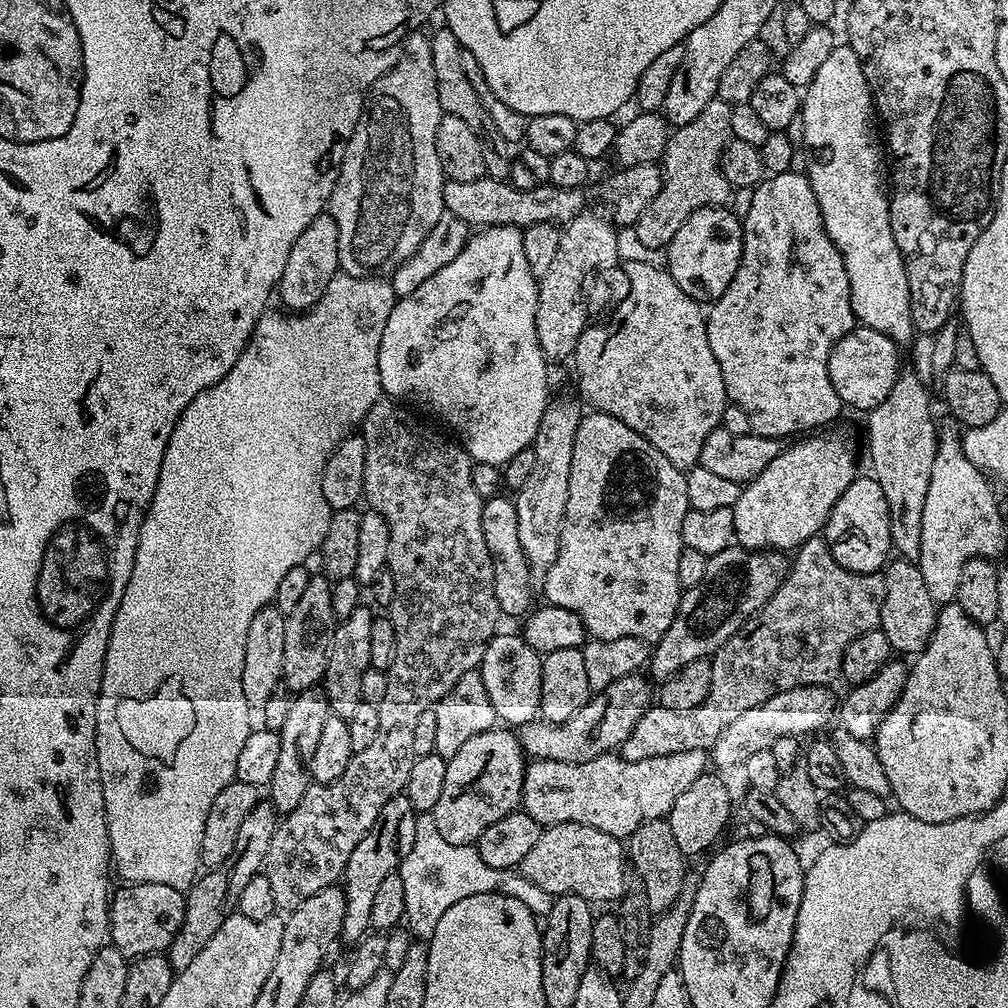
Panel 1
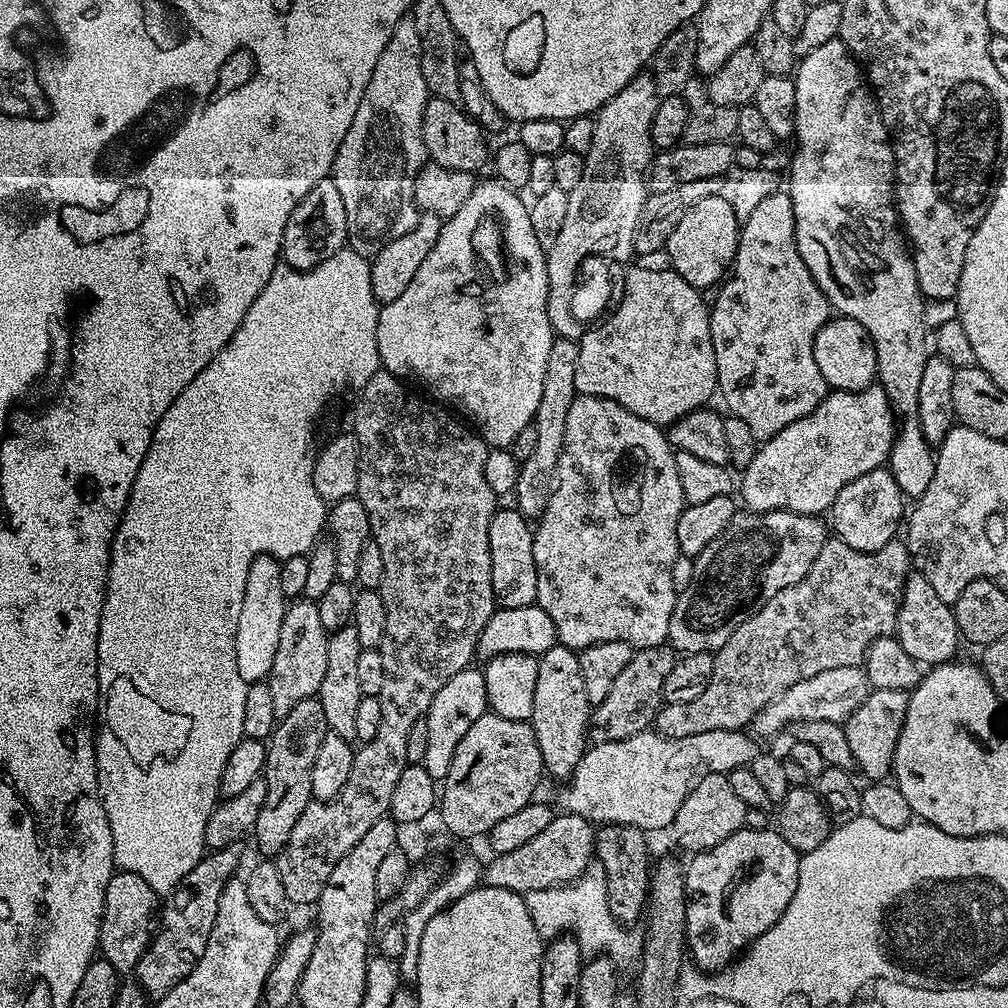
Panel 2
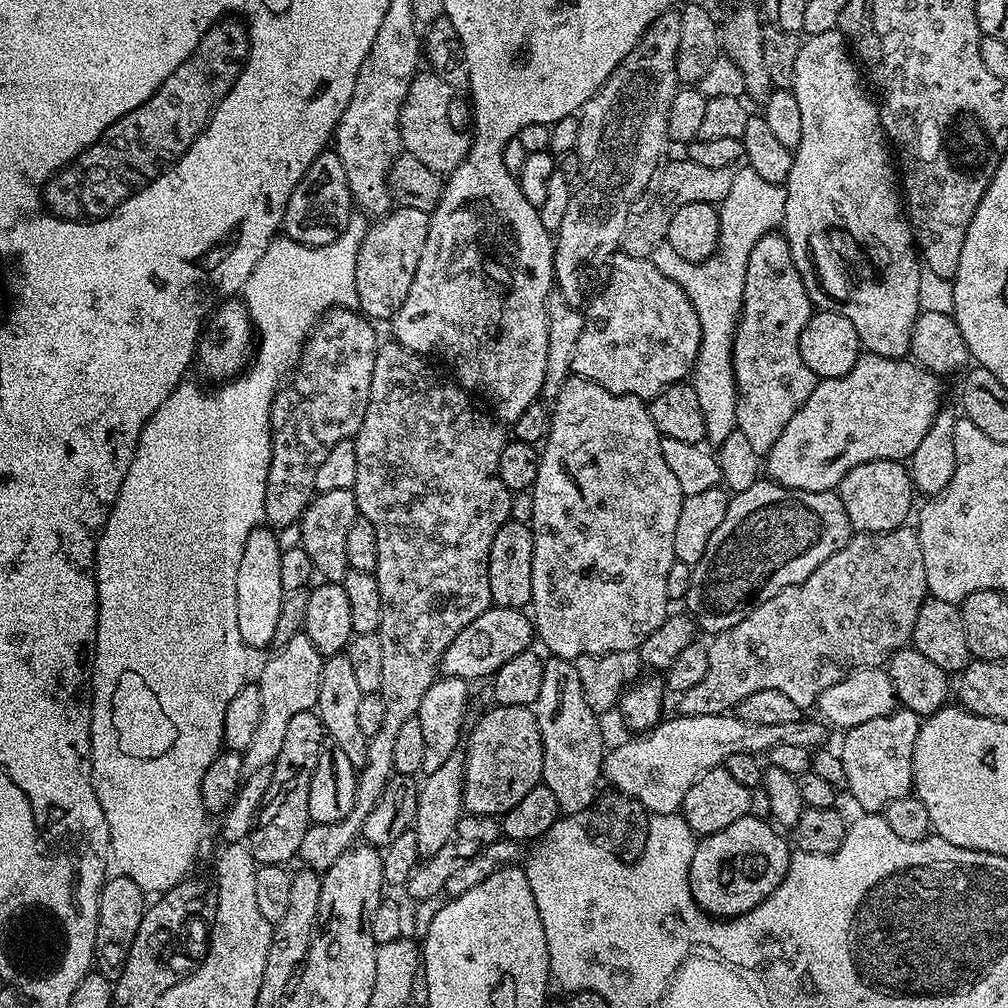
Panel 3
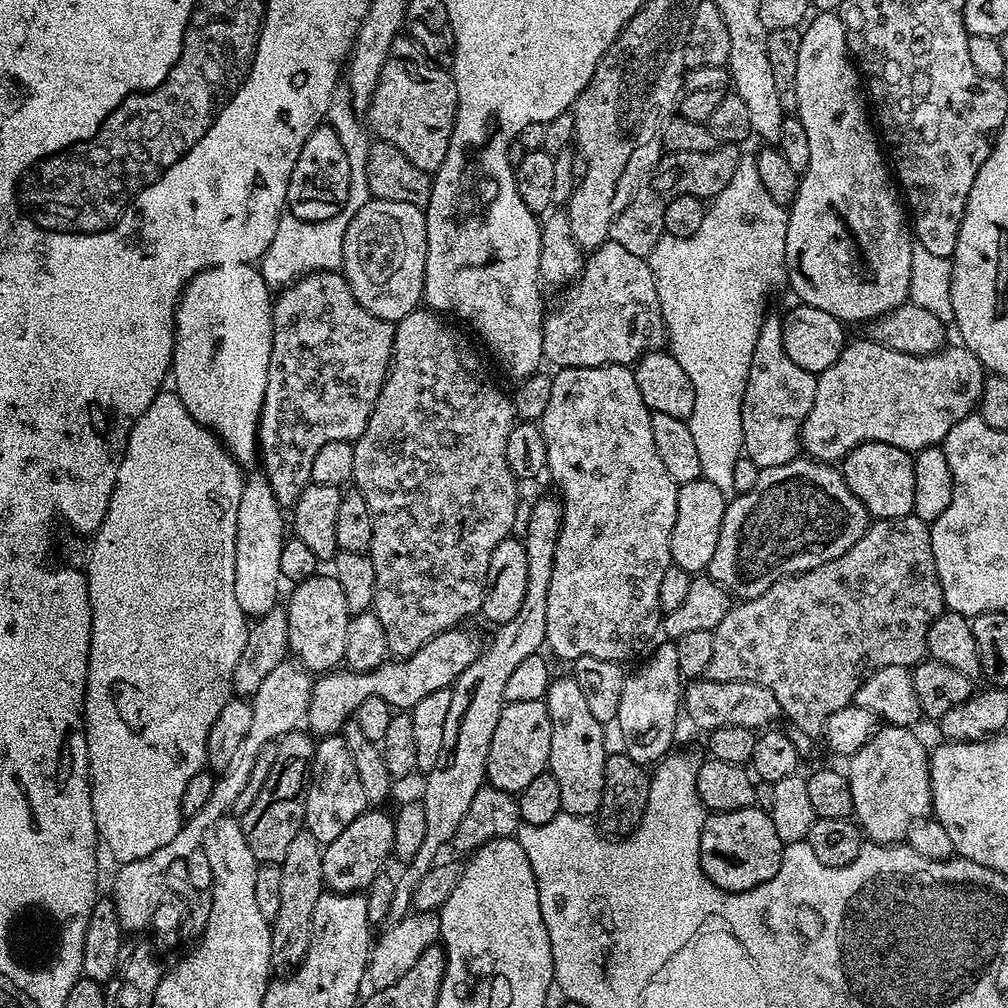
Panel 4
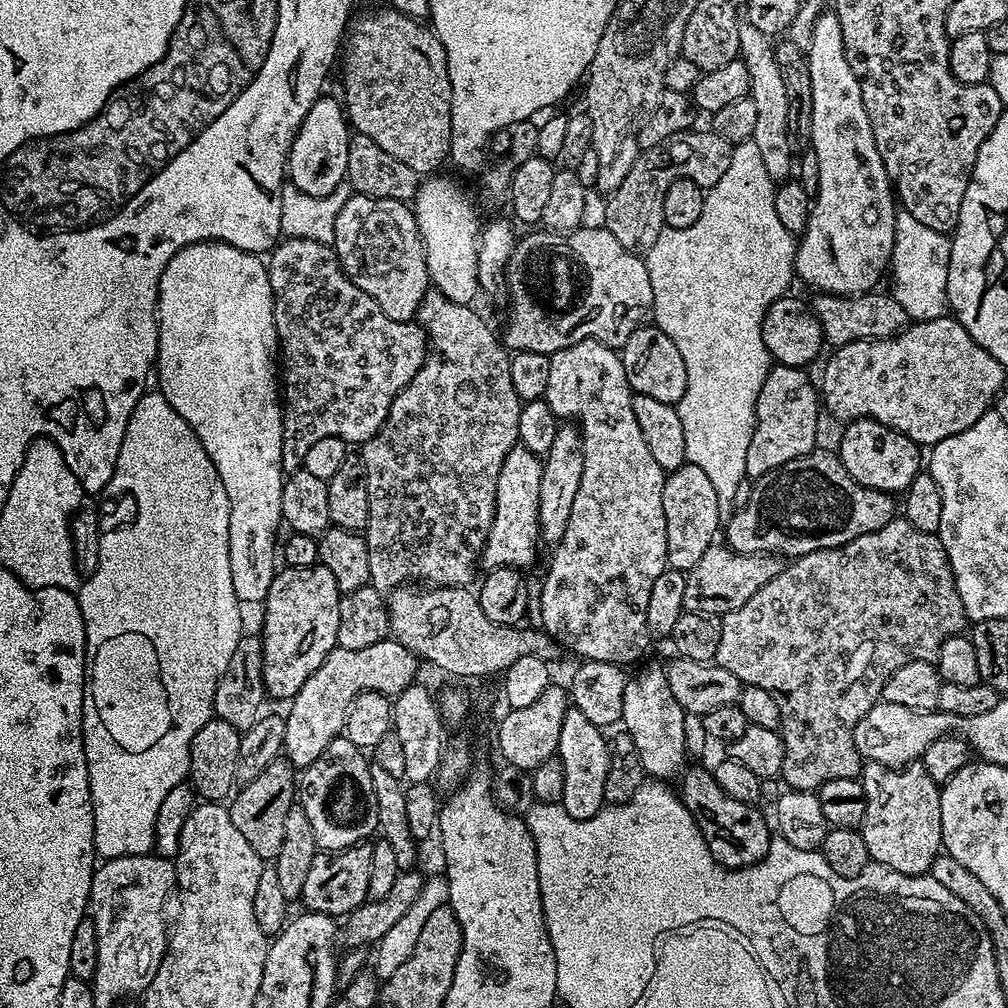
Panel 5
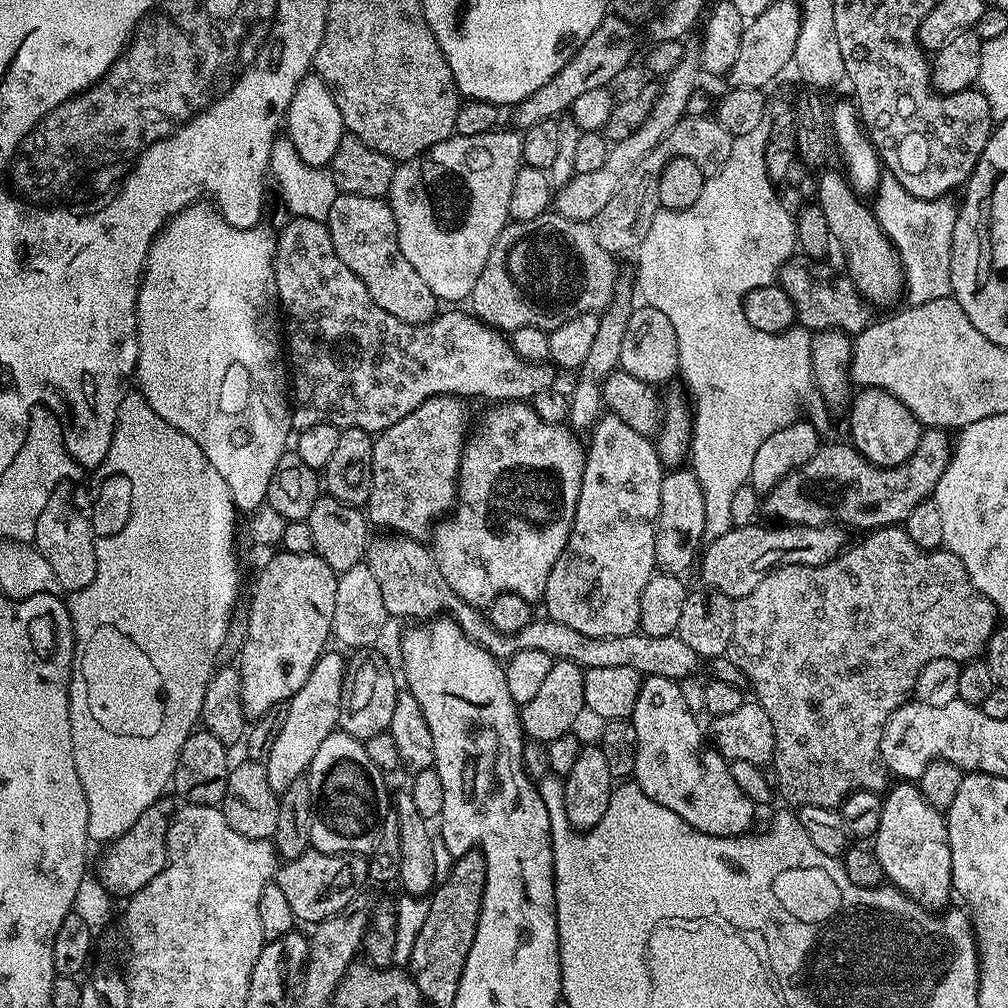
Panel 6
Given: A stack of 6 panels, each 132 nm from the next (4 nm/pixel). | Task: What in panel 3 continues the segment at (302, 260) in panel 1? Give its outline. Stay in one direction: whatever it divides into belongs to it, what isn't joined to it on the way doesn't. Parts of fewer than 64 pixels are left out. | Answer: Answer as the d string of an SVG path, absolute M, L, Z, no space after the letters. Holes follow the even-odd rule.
M325 150L310 162L306 174L302 174L298 186L294 186L294 194L290 194L290 202L284 211L282 232L294 242L302 242L306 246L326 246L342 234L353 216L354 201L346 170L335 151Z

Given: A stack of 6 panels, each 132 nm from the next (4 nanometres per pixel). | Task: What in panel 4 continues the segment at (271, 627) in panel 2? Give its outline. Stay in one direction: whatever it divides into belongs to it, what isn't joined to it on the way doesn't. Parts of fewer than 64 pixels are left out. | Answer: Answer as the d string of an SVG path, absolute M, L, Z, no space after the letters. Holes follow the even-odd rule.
M263 474L249 475L244 482L242 502L238 502L234 558L234 598L238 598L238 606L242 606L245 617L265 616L270 609L277 607L276 595L282 585L280 561L285 539L286 516L270 490L270 482L266 482Z

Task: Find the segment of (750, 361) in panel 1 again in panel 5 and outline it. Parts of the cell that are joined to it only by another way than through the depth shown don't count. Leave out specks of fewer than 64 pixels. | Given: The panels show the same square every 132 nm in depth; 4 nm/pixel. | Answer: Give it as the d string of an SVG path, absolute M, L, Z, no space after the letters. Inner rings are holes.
M776 364L766 374L756 403L756 425L746 450L746 477L755 482L766 474L817 451L816 431L820 428L822 400L817 385L804 368Z

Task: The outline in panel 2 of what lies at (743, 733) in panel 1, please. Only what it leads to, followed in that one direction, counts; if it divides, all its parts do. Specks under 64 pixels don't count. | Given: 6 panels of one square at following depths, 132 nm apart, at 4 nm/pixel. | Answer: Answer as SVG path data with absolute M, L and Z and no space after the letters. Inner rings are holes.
M838 666L838 670L822 670L822 674L814 674L814 678L794 682L790 690L774 698L774 702L770 702L754 717L750 728L760 737L772 736L783 728L785 731L796 720L843 724L850 718L850 714L854 714L854 710L858 710L858 706L862 706L862 702L866 702L869 691L870 685L863 667Z

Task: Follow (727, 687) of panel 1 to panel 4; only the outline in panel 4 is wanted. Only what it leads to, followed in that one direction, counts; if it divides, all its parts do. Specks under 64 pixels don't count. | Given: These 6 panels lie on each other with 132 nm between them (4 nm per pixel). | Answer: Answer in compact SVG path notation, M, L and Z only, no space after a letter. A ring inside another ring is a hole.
M914 515L894 518L893 520L873 519L868 525L868 529L838 558L830 562L822 562L822 566L814 566L808 572L800 572L797 576L787 576L766 594L762 594L753 600L746 600L729 607L728 613L718 622L718 626L712 629L714 638L714 651L710 657L707 679L714 682L754 682L758 686L766 686L774 698L778 698L778 706L785 717L792 719L791 723L797 728L806 730L813 734L819 733L834 710L842 710L849 707L855 701L858 686L864 681L865 676L869 676L874 670L882 666L902 666L911 669L928 656L928 635L930 626L945 611L944 595L942 586L938 582L938 570L934 566L934 554L932 553L932 529L926 522L922 522Z

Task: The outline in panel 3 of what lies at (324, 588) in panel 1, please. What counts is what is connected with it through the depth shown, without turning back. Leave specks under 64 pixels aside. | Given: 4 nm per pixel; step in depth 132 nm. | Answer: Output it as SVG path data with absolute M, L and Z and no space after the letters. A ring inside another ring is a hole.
M301 631L290 638L290 642L279 645L276 653L264 664L258 683L262 694L262 719L258 722L258 731L250 741L250 746L242 753L244 776L254 774L258 766L273 765L278 758L278 750L282 750L282 742L286 742L288 724L303 712L311 712L318 702L318 686L322 686L322 666L325 657L310 642L308 635Z

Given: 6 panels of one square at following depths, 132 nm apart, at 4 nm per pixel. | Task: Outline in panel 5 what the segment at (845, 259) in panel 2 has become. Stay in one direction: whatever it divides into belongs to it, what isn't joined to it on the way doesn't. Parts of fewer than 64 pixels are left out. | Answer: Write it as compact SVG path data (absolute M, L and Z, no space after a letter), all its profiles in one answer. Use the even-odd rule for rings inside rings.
M824 10L820 17L817 18L816 25L813 27L813 38L811 44L806 49L808 65L810 66L810 94L812 95L812 142L810 151L815 154L818 162L818 187L814 193L812 202L812 213L808 215L808 225L803 234L798 237L796 245L796 263L794 272L797 277L800 276L815 291L820 294L830 296L861 296L864 292L873 291L876 284L889 271L892 263L892 251L894 250L895 240L895 218L898 211L898 200L894 195L892 180L886 174L886 166L882 166L882 154L878 154L878 146L874 142L874 130L870 126L870 118L864 109L862 102L862 86L850 70L850 62L846 62L846 50L842 42L842 26L838 26L838 18L835 11Z

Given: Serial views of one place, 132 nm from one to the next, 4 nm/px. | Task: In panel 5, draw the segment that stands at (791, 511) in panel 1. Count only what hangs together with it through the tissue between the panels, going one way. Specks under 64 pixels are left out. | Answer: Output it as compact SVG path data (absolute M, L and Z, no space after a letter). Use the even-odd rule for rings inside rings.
M947 314L933 320L918 320L909 323L904 331L899 332L897 336L891 336L888 340L855 340L849 344L839 345L835 349L836 352L828 360L828 365L824 368L824 381L819 381L818 388L822 393L822 404L832 416L837 416L840 422L850 420L877 420L886 426L890 426L894 430L898 430L902 434L906 434L906 438L913 440L915 444L921 446L931 446L942 442L942 438L950 438L950 434L958 434L962 430L966 430L966 426L974 426L974 422L978 422L978 418L982 418L982 414L986 414L995 405L997 396L1005 391L1004 376L1006 370L989 352L982 350L982 346L978 346L978 342L974 342L974 338L970 338L970 334L956 320L956 317Z

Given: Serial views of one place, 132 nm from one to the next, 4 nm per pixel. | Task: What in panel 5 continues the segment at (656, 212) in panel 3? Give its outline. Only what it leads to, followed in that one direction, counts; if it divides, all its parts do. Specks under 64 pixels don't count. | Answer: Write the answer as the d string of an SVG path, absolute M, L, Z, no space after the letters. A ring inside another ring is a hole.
M689 130L674 134L666 142L653 148L645 148L637 156L630 174L622 178L622 186L618 186L607 197L608 205L604 208L603 227L607 228L628 252L647 254L650 246L658 242L658 234L665 228L663 219L644 220L644 188L649 188L655 194L663 194L670 182L675 180L693 180L702 189L710 189L730 170L730 154L733 145L726 142L718 133L711 130L696 132Z

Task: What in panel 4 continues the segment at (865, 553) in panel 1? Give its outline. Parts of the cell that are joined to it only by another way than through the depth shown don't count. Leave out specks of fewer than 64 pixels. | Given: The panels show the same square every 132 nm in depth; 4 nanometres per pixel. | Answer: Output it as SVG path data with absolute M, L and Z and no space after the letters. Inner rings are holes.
M866 442L850 450L842 461L846 486L866 506L869 517L893 520L912 515L914 506L914 456L886 442Z

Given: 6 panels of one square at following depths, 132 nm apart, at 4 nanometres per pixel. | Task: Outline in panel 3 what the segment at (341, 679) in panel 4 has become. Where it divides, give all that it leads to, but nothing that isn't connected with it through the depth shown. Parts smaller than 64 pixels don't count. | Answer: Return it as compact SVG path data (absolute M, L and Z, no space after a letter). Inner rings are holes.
M488 608L470 626L463 628L446 646L446 654L440 663L443 675L462 678L469 682L475 682L485 676L491 678L496 675L498 669L506 666L510 658L518 658L518 654L529 651L534 644L534 624L527 611L518 608Z

